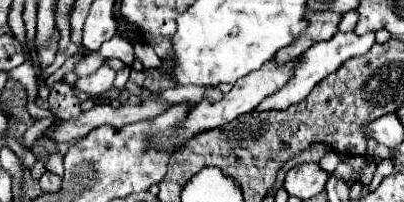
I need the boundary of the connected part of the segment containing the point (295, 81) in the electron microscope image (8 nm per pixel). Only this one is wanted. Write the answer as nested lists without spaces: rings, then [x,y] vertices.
[[[338,32],[338,34],[334,34],[334,38],[330,38],[330,40],[326,40],[326,42],[316,42],[314,46],[310,46],[310,48],[302,54],[302,62],[296,66],[294,78],[292,78],[282,90],[278,90],[276,94],[272,94],[272,96],[268,96],[266,100],[262,100],[256,110],[260,110],[260,112],[262,112],[262,110],[284,110],[284,108],[292,106],[294,102],[302,102],[302,100],[310,94],[310,90],[312,90],[322,78],[334,74],[334,72],[340,68],[340,64],[346,62],[348,58],[366,54],[366,52],[372,48],[372,44],[374,44],[374,32],[362,34],[362,36],[358,36],[358,34],[354,34],[354,32]]]

